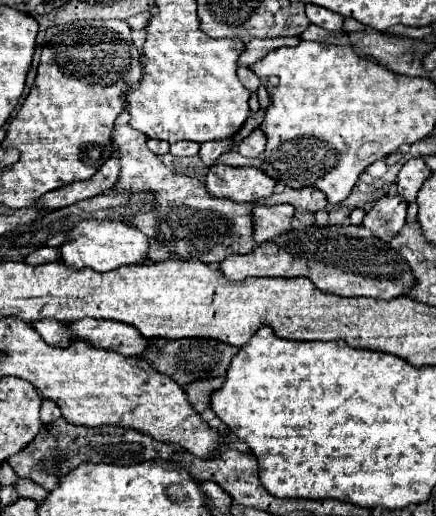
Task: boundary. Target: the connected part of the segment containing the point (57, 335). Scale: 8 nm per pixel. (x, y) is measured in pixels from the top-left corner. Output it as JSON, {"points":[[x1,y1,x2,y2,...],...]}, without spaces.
{"points":[[40,319,40,321,30,321,30,325,52,345,59,343,61,347,68,345,68,323,56,321,56,319]]}

